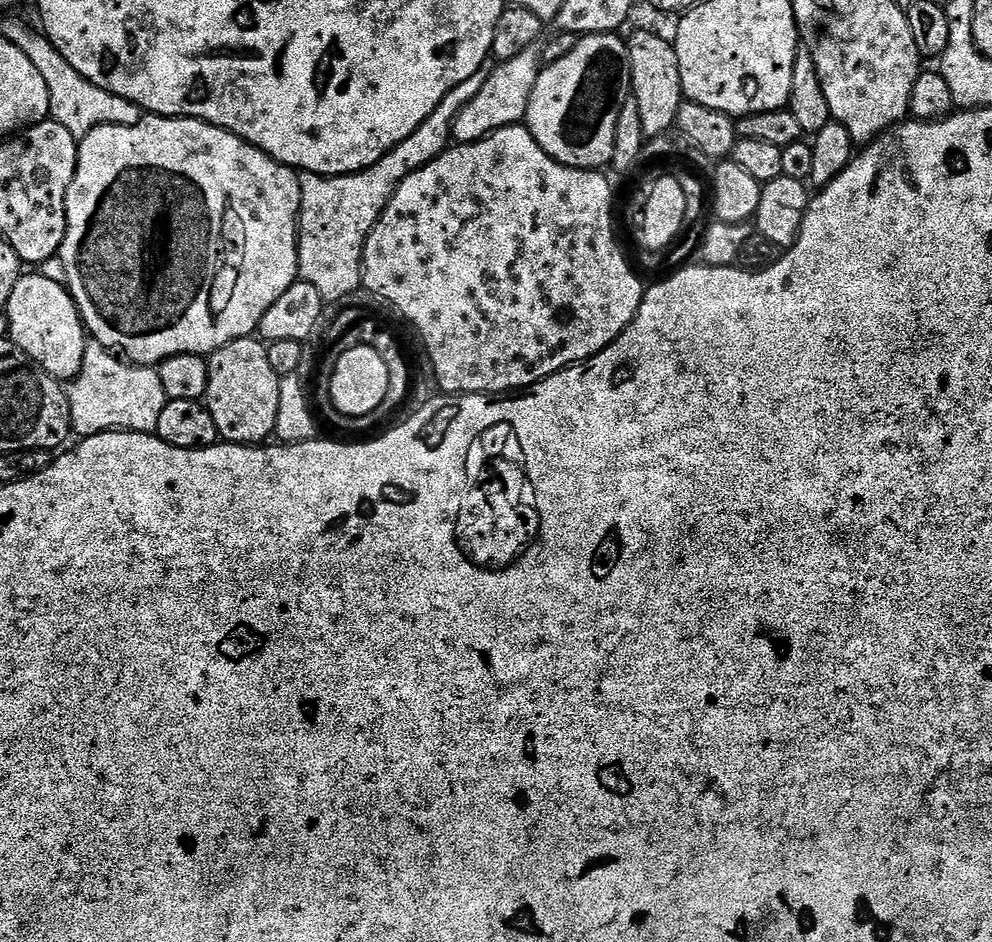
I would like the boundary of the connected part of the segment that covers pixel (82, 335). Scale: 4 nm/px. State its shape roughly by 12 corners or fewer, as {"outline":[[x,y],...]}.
{"outline":[[21,276],[8,336],[55,380],[90,340],[64,284]]}

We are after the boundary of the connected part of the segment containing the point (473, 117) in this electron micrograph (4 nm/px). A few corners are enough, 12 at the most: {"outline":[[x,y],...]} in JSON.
{"outline":[[539,47],[497,63],[456,116],[473,144],[519,125],[542,71]]}

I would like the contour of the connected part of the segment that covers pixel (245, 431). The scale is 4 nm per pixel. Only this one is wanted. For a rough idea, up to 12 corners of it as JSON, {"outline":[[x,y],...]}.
{"outline":[[259,339],[207,357],[220,440],[260,446],[278,422],[280,376]]}

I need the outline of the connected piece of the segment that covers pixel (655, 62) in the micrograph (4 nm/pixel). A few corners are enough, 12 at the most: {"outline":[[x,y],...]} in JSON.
{"outline":[[627,37],[645,137],[667,136],[686,97],[674,44]]}

